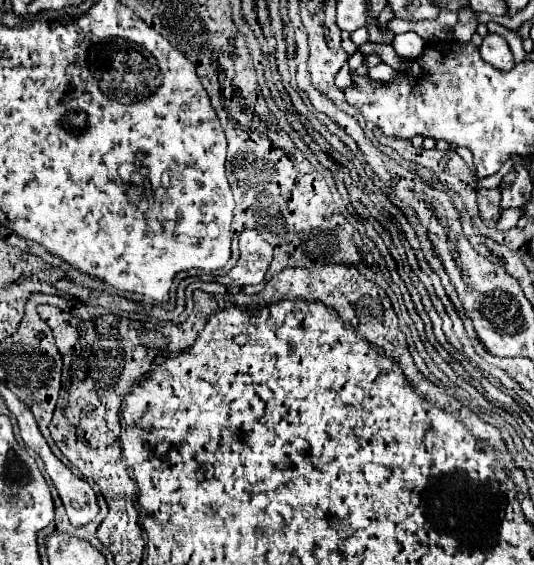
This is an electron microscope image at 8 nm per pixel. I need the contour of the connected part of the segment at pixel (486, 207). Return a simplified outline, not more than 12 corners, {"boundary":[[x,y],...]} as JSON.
{"boundary":[[498,189],[478,191],[478,211],[484,221],[498,221]]}

